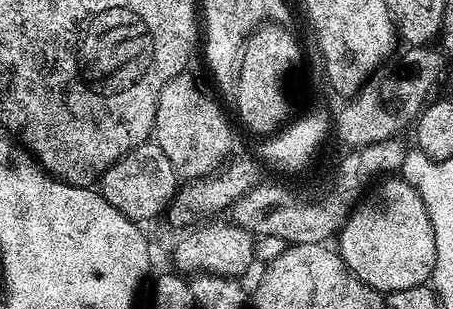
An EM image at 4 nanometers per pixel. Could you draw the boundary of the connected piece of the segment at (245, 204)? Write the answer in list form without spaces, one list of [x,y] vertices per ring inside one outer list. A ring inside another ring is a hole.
[[[397,137],[349,150],[348,156],[336,167],[332,187],[322,188],[317,195],[299,195],[298,192],[291,191],[288,187],[279,187],[276,183],[269,186],[267,183],[261,183],[231,204],[231,218],[242,229],[251,231],[253,236],[269,235],[272,239],[281,239],[281,244],[284,245],[327,244],[328,238],[331,235],[333,238],[343,227],[353,207],[361,202],[365,194],[364,186],[371,179],[379,180],[381,177],[388,177],[399,172],[409,150],[402,140],[403,138]]]

